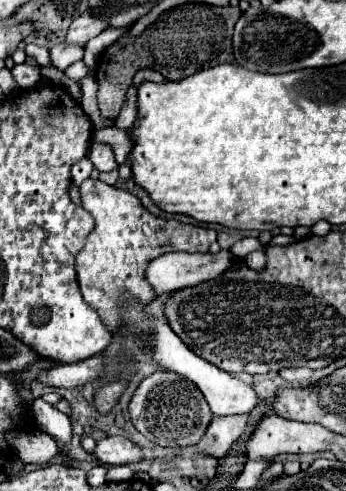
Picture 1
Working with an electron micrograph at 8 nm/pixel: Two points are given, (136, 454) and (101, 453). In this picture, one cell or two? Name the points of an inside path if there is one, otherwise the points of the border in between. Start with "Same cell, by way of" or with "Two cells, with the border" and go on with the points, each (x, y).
Same cell, by way of (120, 459)

